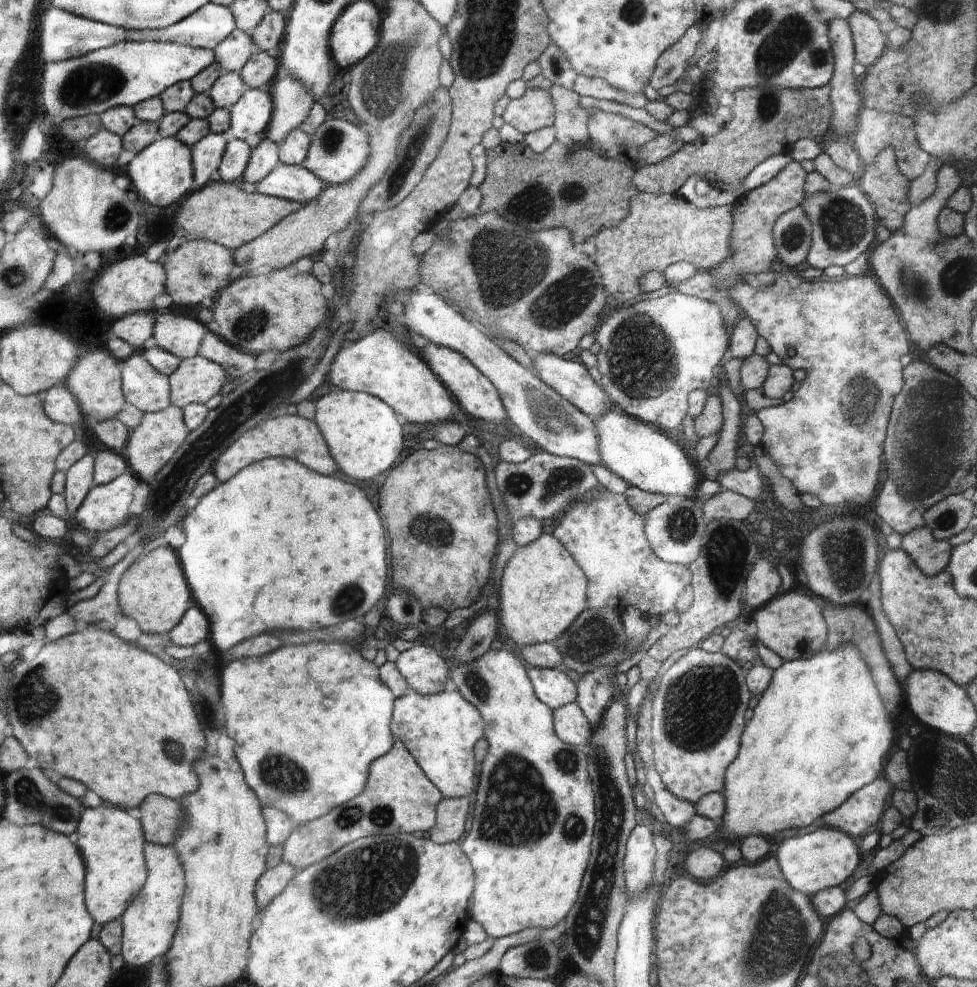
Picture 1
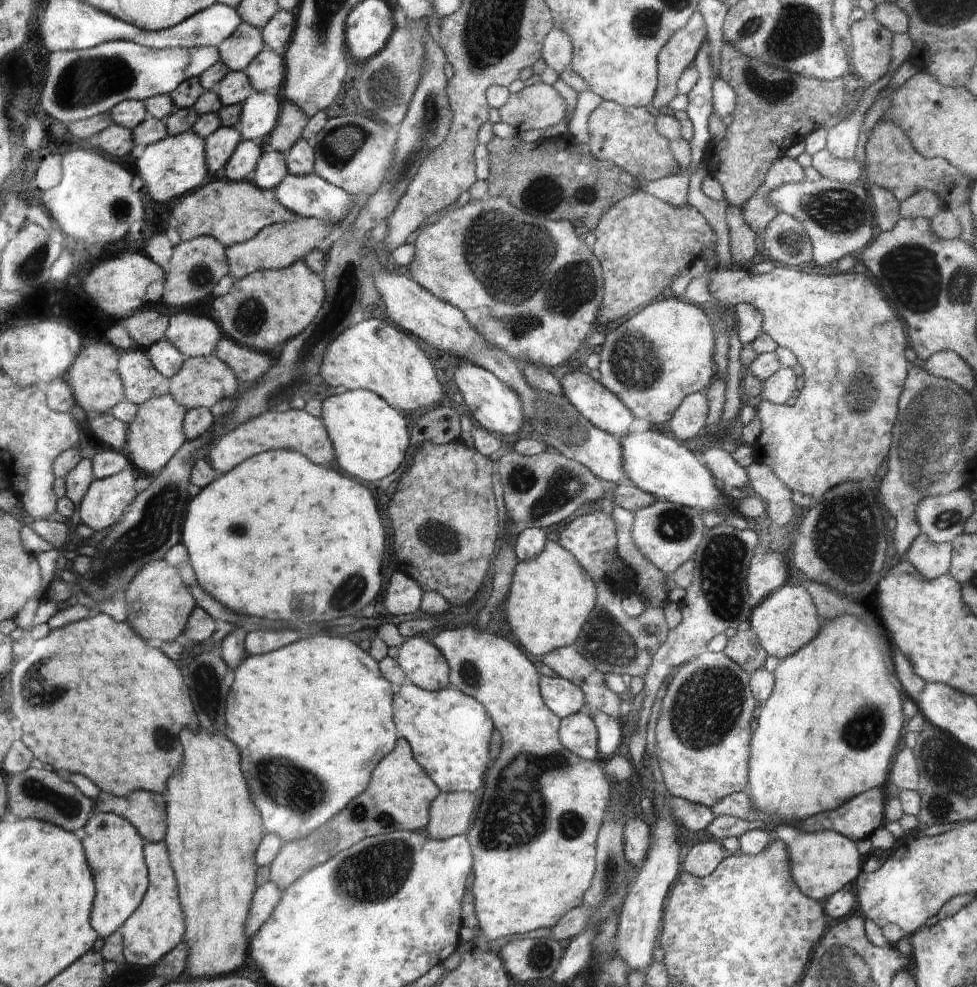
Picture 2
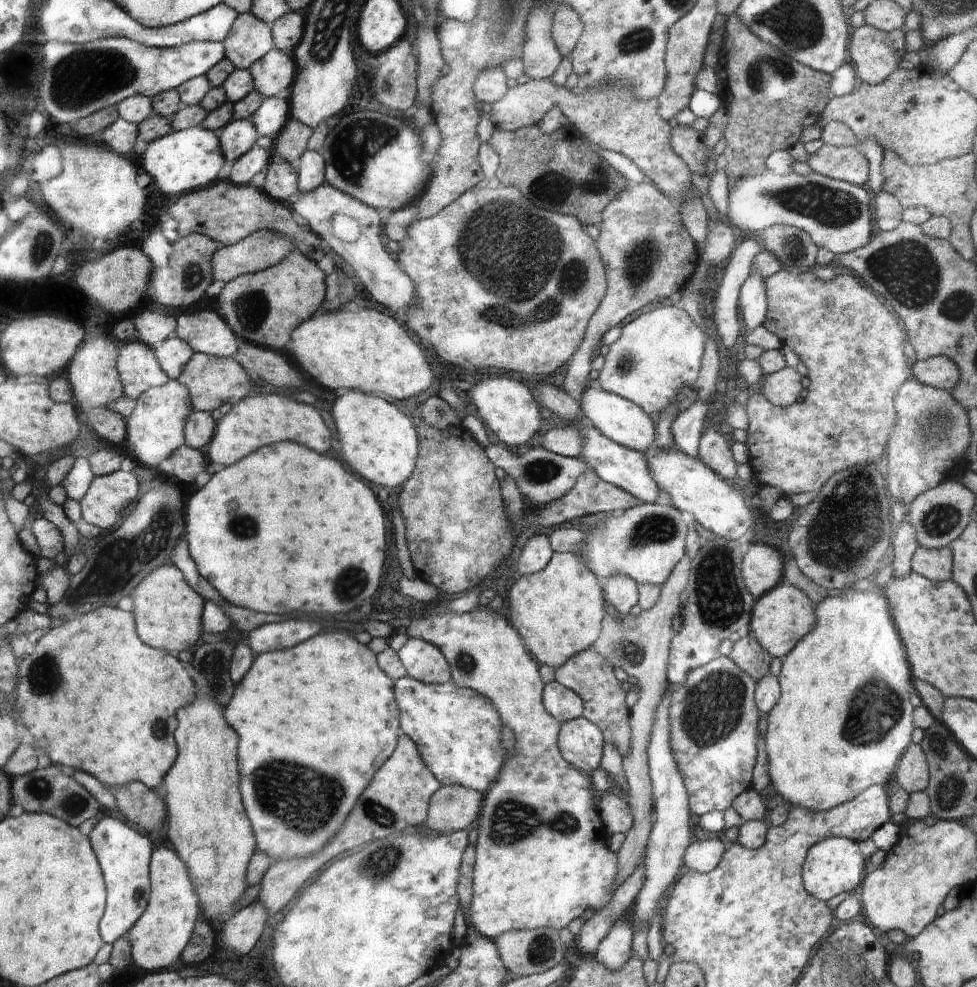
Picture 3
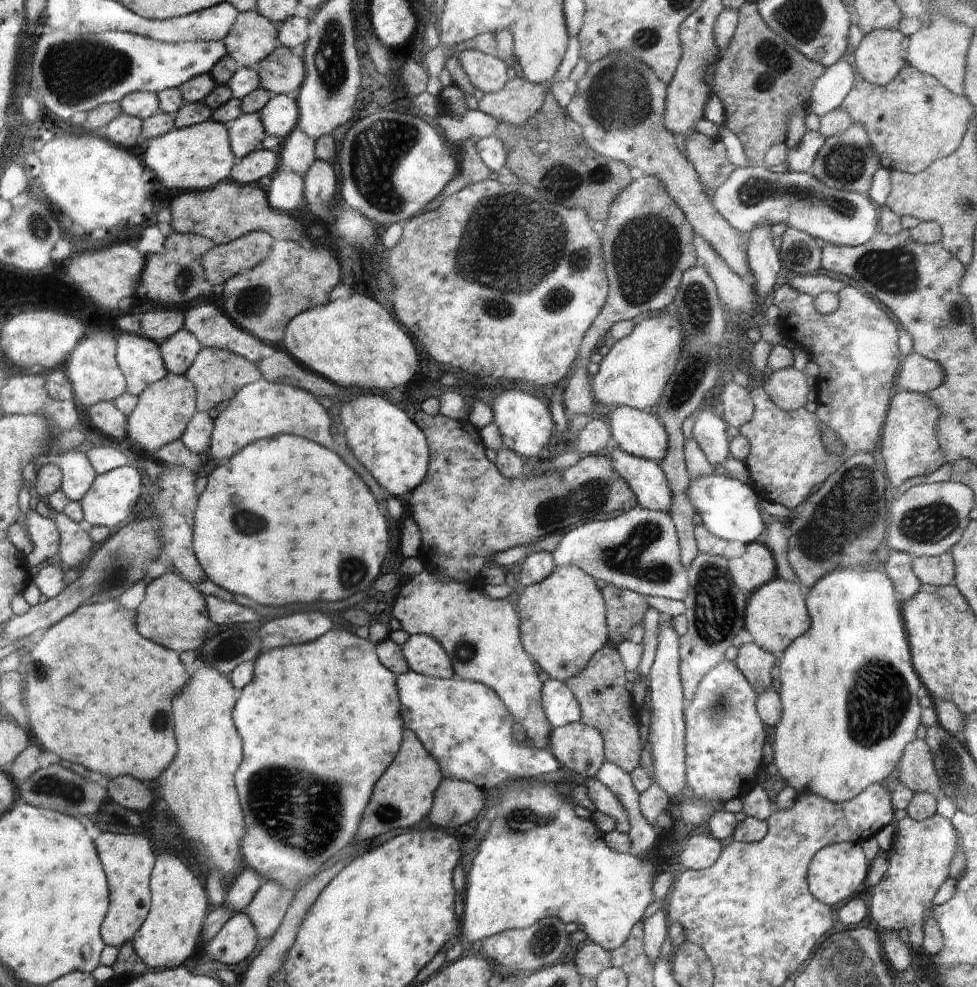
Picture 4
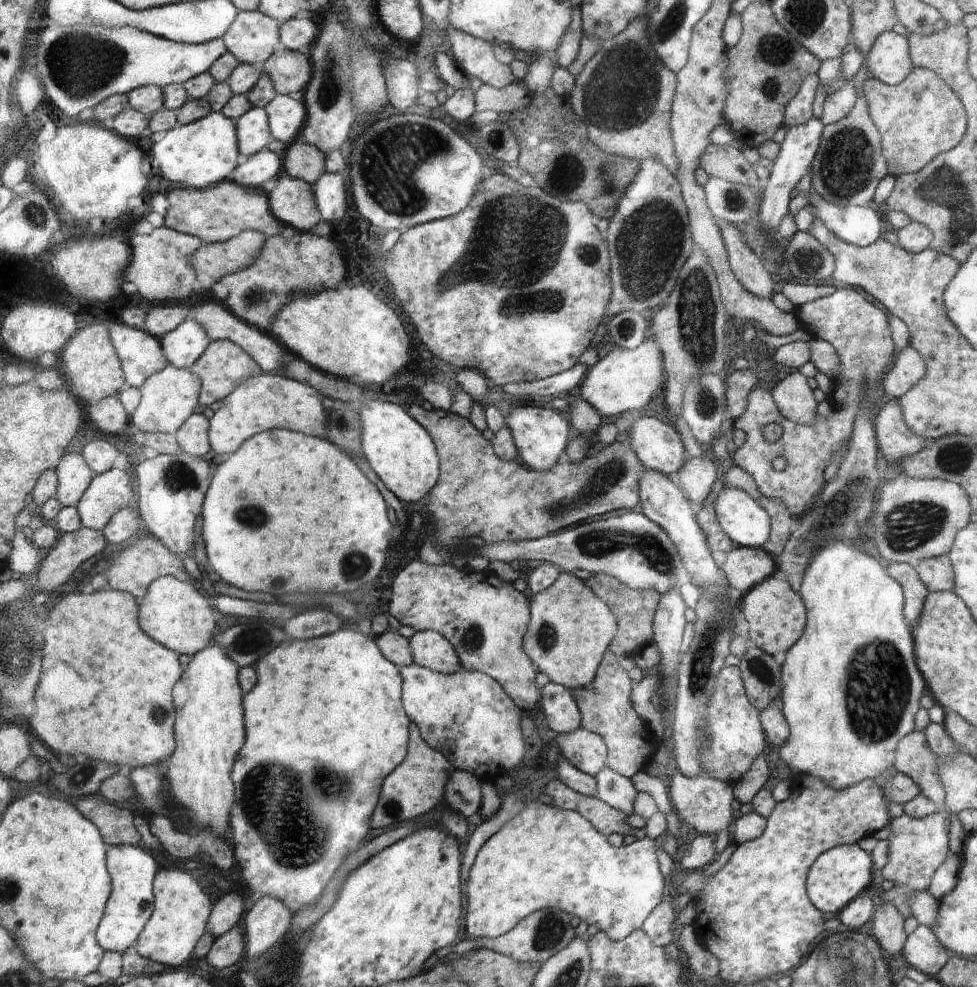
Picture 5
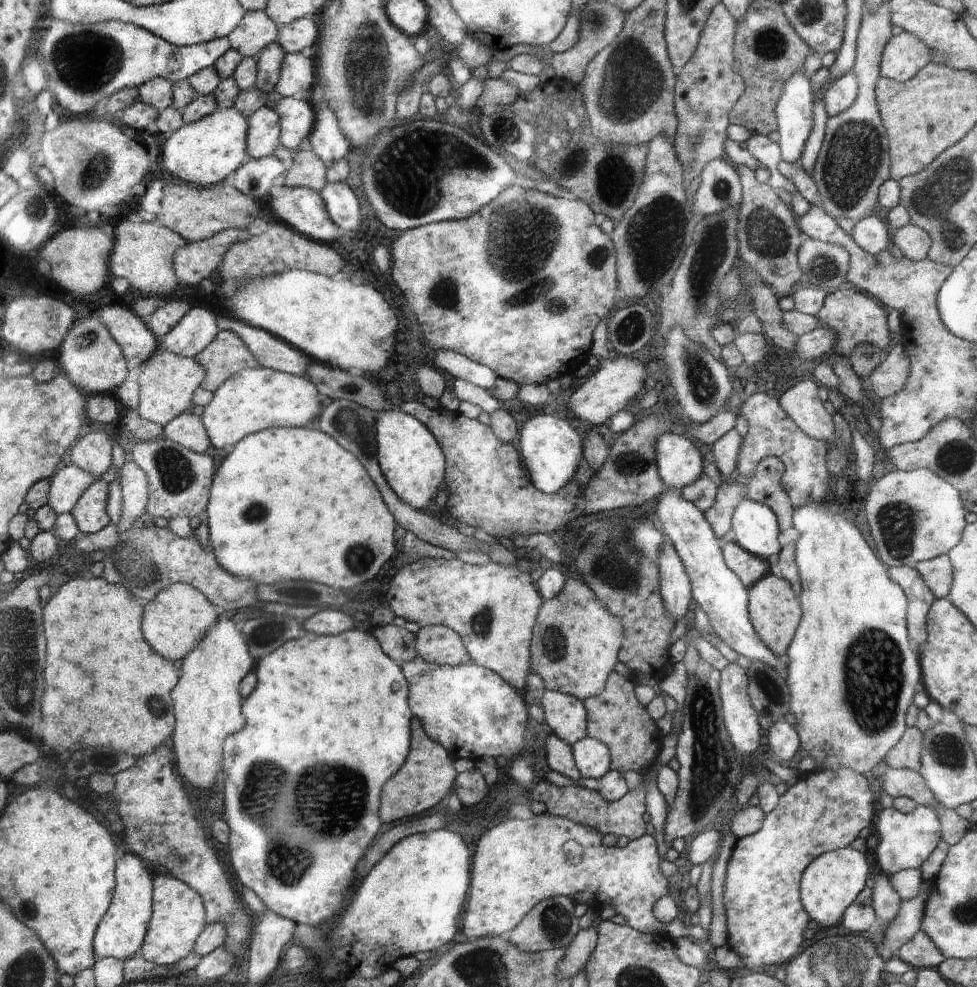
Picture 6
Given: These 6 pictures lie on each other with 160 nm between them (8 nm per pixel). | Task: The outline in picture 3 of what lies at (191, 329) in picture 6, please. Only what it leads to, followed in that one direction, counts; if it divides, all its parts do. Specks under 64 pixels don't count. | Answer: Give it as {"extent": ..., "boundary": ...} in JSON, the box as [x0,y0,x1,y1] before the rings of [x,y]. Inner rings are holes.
{"extent":[156,334,195,380],"boundary":[[[174,334],[156,349],[156,354],[162,369],[167,371],[174,380],[177,380],[178,377],[182,376],[183,370],[195,352],[191,349],[190,344]]]}

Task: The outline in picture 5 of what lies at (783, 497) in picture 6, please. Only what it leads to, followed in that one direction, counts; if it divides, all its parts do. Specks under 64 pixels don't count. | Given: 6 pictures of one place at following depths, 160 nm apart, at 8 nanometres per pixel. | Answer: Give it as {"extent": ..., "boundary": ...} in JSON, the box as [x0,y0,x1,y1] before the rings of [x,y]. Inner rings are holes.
{"extent":[757,496,792,558],"boundary":[[[762,496],[757,502],[768,512],[773,522],[771,538],[763,546],[763,550],[778,558],[785,548],[785,543],[790,539],[792,517],[782,500],[770,500],[770,498]]]}

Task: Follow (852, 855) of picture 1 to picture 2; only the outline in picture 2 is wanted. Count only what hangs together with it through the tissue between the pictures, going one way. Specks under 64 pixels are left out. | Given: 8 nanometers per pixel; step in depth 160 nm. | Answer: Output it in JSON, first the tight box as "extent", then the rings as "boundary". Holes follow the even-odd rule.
{"extent":[776,824,862,902],"boundary":[[[785,824],[776,826],[776,832],[778,839],[782,839],[788,846],[792,876],[808,898],[822,902],[859,876],[862,868],[860,852],[856,844],[843,834],[836,831],[809,833]]]}

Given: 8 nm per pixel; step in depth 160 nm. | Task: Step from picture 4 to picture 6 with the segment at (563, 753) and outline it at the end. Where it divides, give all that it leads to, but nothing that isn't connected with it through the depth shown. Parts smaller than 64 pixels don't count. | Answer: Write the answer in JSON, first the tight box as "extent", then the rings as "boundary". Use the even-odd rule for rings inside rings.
{"extent":[571,734,611,779],"boundary":[[[588,734],[571,744],[571,749],[581,776],[597,779],[608,774],[611,768],[611,751],[600,739]]]}

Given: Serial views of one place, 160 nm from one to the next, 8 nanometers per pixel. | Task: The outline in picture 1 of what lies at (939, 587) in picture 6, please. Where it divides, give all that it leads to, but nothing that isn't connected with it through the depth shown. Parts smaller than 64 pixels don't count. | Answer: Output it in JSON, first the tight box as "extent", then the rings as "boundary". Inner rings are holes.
{"extent":[901,524,952,577],"boundary":[[[926,524],[906,533],[901,538],[901,549],[903,551],[907,551],[908,556],[915,561],[916,566],[919,567],[925,575],[932,577],[947,568],[952,551],[949,541],[936,540],[932,534],[932,531]]]}

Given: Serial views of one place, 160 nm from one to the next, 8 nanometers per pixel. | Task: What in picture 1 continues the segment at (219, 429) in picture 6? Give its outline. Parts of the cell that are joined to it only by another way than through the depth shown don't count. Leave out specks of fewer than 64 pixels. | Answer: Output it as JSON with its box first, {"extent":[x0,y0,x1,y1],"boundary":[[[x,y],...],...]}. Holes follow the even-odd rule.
{"extent":[212,415,336,483],"boundary":[[[285,415],[266,419],[258,426],[247,430],[235,440],[223,453],[219,455],[212,471],[220,483],[230,481],[245,466],[253,462],[260,462],[266,458],[286,456],[296,458],[298,462],[304,462],[304,466],[312,466],[318,474],[332,476],[336,472],[336,461],[333,458],[330,448],[327,445],[322,431],[316,421],[305,419],[299,415]]]}

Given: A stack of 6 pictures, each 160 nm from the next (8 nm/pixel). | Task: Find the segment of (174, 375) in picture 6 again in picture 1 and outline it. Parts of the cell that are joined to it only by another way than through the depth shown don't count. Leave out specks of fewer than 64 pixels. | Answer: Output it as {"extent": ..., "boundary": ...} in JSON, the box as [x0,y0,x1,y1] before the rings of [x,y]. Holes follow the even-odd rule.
{"extent":[124,405,188,483],"boundary":[[[174,405],[155,413],[143,413],[141,423],[129,433],[124,450],[130,468],[134,469],[140,478],[150,483],[186,440],[188,434],[186,427],[183,409]]]}

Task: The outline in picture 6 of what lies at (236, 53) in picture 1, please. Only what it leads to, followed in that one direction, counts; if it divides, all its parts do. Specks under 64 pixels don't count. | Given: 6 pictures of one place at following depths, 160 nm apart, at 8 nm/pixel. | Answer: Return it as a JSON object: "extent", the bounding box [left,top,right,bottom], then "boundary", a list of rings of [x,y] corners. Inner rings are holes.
{"extent":[227,11,279,57],"boundary":[[[246,11],[240,24],[227,37],[237,53],[254,57],[278,41],[279,26],[264,11]]]}

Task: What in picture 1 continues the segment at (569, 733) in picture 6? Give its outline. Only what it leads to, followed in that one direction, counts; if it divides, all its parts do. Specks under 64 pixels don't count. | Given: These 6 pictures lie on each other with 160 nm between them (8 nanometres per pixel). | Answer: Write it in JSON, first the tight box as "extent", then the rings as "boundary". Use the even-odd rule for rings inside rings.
{"extent":[530,667,578,711],"boundary":[[[560,667],[530,668],[530,679],[537,697],[554,711],[559,706],[575,702],[578,697],[577,684]]]}

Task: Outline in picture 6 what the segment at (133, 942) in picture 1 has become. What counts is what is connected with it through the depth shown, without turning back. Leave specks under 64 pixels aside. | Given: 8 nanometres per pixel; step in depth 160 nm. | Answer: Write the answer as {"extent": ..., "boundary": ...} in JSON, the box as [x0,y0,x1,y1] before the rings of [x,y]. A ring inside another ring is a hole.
{"extent":[141,872,207,966],"boundary":[[[165,872],[156,875],[155,914],[145,934],[141,955],[158,966],[174,965],[187,957],[193,952],[195,942],[205,929],[207,920],[204,920],[204,905],[203,898],[188,883]]]}

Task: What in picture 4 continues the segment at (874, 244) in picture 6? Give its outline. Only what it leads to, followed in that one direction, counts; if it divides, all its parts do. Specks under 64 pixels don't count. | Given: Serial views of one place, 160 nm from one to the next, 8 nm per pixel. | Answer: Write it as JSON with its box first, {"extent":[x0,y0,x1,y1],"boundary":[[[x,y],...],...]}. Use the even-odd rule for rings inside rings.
{"extent":[711,166,877,247],"boundary":[[[736,166],[722,186],[711,193],[715,209],[744,237],[757,226],[782,222],[815,239],[847,247],[863,245],[877,233],[876,208],[868,196],[833,189],[807,172],[777,173],[764,166]]]}

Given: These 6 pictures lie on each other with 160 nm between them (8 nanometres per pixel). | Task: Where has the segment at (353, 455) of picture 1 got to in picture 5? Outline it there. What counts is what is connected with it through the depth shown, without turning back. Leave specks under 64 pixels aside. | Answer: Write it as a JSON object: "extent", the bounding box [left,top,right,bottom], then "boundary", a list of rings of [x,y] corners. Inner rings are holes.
{"extent":[357,400,440,503],"boundary":[[[378,400],[361,401],[357,404],[357,410],[363,424],[361,439],[364,442],[364,456],[372,470],[401,502],[418,503],[430,488],[435,488],[434,484],[440,476],[440,458],[430,434],[414,418],[410,418],[400,405]]]}

